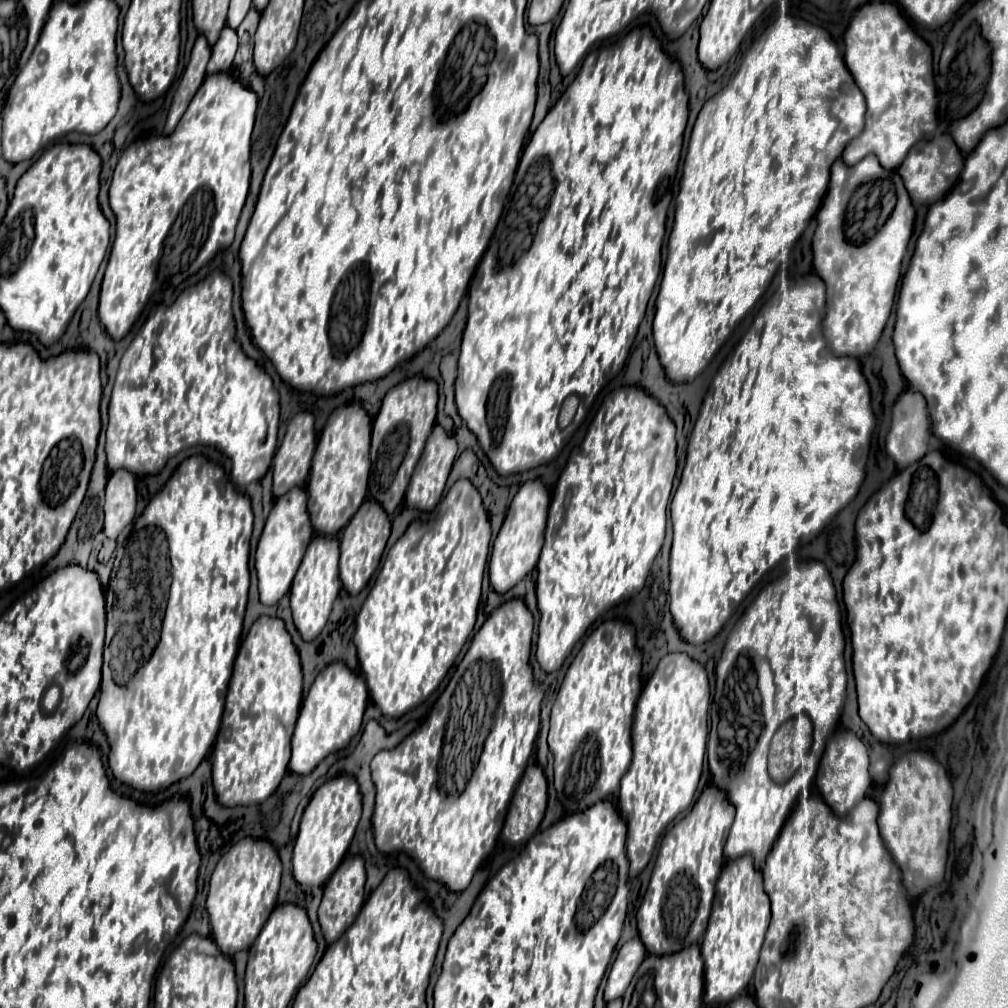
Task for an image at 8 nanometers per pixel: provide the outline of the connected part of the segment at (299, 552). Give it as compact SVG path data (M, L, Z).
M292 489L292 493L284 493L280 501L274 501L268 519L264 523L258 549L256 549L256 573L258 573L258 591L260 601L264 605L276 605L284 593L288 593L292 579L296 575L296 569L300 565L300 559L306 551L306 545L312 537L312 525L306 509L306 491Z

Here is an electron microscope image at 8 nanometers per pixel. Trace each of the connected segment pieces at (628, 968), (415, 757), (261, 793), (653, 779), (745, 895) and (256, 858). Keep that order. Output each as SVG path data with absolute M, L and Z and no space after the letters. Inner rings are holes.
M638 937L626 941L620 947L620 951L612 963L612 969L608 973L608 979L606 979L606 989L604 989L606 1001L612 1001L612 999L624 995L632 975L636 973L636 969L644 957L646 957L646 949Z
M510 599L496 607L474 635L426 721L394 749L376 753L370 763L376 785L372 827L378 851L406 851L420 863L426 877L444 883L452 891L466 889L474 871L492 851L514 787L534 749L540 727L540 703L546 689L534 679L528 665L532 627L532 613L524 599Z
M258 617L240 643L222 725L212 749L212 781L220 805L256 805L274 793L288 769L290 737L300 701L300 657L284 621L278 617Z
M668 653L644 685L632 725L632 763L620 781L620 811L626 817L630 875L638 875L666 825L694 803L708 735L710 685L706 669L686 653Z
M742 855L724 865L712 903L710 921L700 943L704 959L704 1003L728 1003L746 991L756 963L764 933L770 923L770 901L764 893L762 871L756 869L752 857Z
M244 837L220 857L210 877L206 911L210 913L210 925L214 935L212 939L224 955L234 955L236 951L250 949L270 911L276 907L280 875L280 857L274 845L266 839Z

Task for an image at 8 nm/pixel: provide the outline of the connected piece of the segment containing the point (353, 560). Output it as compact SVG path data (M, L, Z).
M366 499L360 505L360 509L354 513L354 517L348 521L348 525L342 529L342 537L340 537L340 581L348 593L352 595L360 593L360 589L370 581L384 553L388 535L390 535L388 513L382 509L378 501Z

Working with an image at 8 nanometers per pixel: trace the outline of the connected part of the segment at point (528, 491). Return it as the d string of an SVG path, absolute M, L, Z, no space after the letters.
M542 479L524 481L520 489L516 491L506 519L494 539L492 545L492 557L490 557L490 583L494 591L506 593L510 587L514 587L526 573L530 573L536 563L538 555L544 543L544 529L546 529L546 517L548 517L548 505L550 505L550 493L544 487Z

